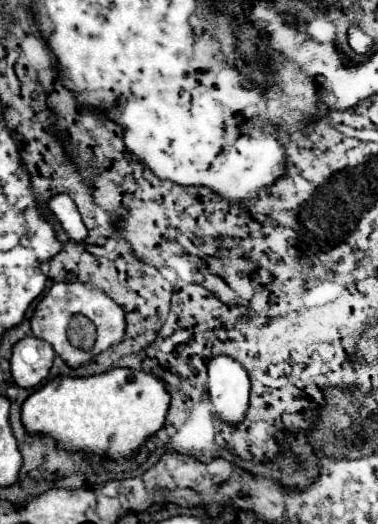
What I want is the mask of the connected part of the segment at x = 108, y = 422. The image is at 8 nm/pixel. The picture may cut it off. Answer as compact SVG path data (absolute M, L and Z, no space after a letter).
M112 367L88 377L58 375L44 383L24 401L22 423L30 433L52 437L62 449L126 459L164 425L168 405L170 393L158 375Z

